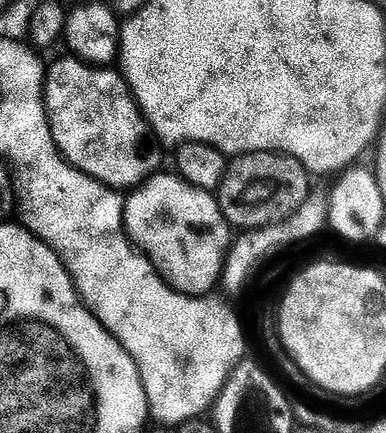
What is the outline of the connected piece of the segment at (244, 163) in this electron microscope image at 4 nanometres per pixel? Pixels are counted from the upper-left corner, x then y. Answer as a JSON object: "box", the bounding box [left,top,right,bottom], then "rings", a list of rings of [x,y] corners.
{"box":[214,150,310,230],"rings":[[[275,150],[244,152],[227,161],[224,177],[214,195],[220,205],[221,217],[233,229],[255,230],[290,216],[308,196],[308,179],[310,173],[307,168]]]}

